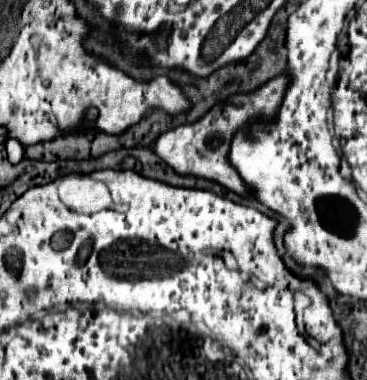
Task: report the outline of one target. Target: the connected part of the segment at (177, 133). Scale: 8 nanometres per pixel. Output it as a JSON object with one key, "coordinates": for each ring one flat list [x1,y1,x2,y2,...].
{"coordinates":[[280,76,280,78,268,80,266,84,262,84,260,88,256,88,250,94,230,96,228,100,224,100,224,102,216,104,212,110,208,110,198,122,178,126,178,128,168,130,162,136,158,136,158,140,154,142,154,154,158,158,162,158,168,166,172,166,182,176,198,176,198,178,214,180,236,194,248,196,246,184,242,182,238,172,228,162,230,140,232,140,234,132,238,128,242,128,246,122,250,122,254,116,260,116,260,114,268,116,268,118,274,116,282,102,286,84,288,84,288,78]]}

